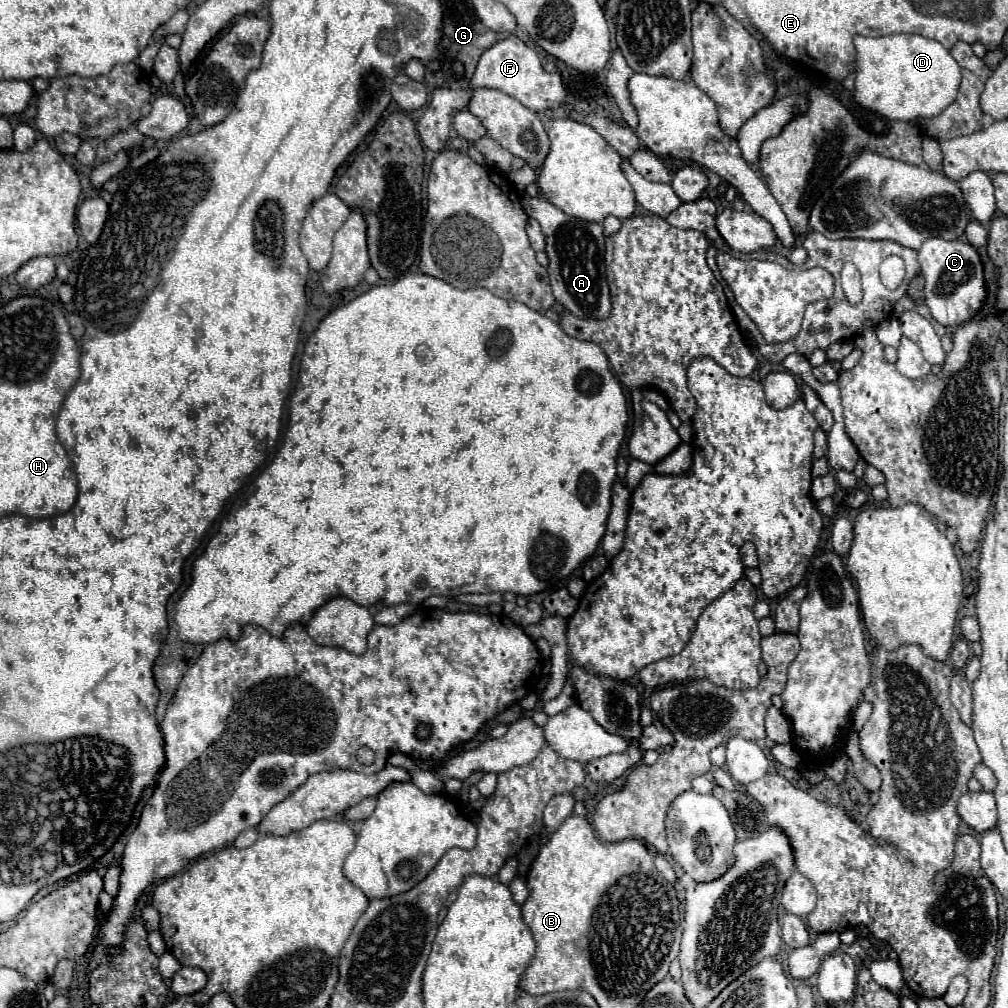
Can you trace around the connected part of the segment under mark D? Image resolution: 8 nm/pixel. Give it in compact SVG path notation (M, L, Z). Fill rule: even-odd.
M895 33L885 37L855 37L857 77L855 99L861 107L889 121L915 121L939 115L949 107L961 83L961 69L949 49L923 35Z

